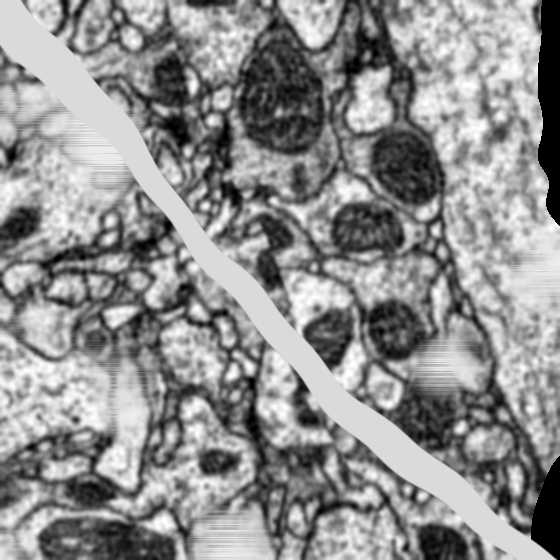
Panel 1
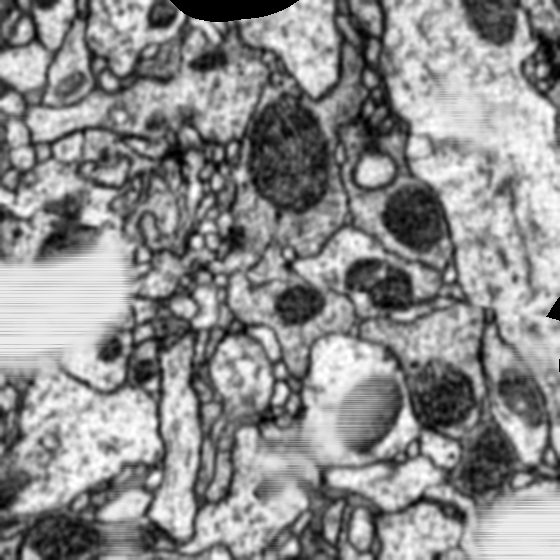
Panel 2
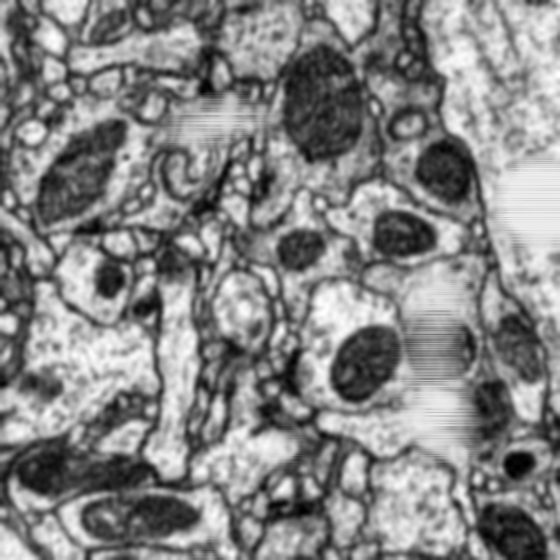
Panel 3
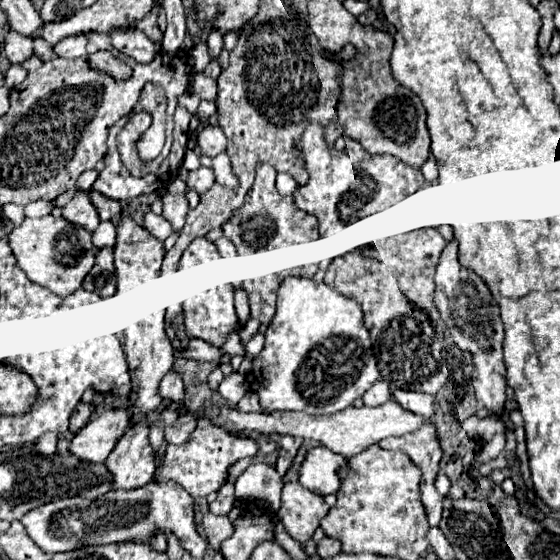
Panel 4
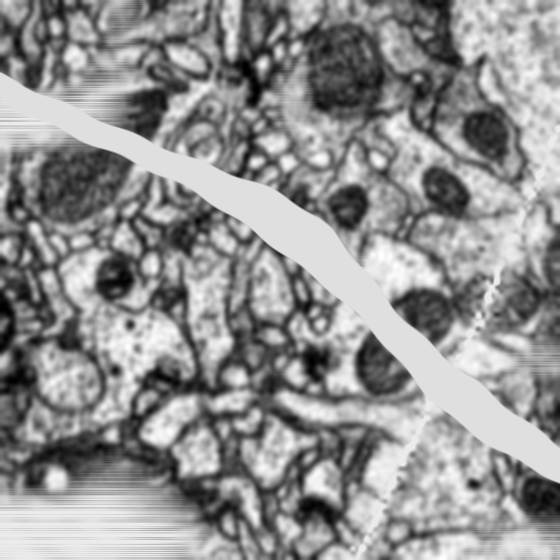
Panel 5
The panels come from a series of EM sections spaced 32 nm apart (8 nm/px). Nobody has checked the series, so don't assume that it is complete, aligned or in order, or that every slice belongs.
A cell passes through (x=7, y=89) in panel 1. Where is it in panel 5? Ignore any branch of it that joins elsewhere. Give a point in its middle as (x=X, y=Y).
(x=75, y=60)

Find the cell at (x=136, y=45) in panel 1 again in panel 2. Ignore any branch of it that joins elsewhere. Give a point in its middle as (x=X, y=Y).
(x=107, y=79)

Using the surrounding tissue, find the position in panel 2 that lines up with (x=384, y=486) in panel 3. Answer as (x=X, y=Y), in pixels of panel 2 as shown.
(x=392, y=539)

